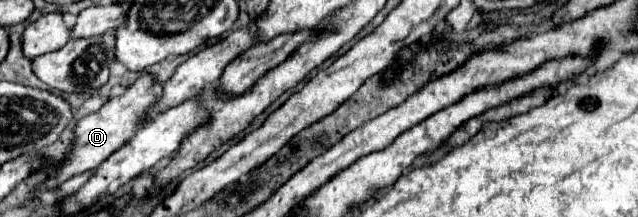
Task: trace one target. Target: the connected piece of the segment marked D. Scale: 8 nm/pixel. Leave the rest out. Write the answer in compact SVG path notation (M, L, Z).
M143 74L133 86L127 88L127 92L123 96L109 98L109 102L99 112L89 114L83 120L79 120L75 126L75 146L73 146L71 156L67 158L67 162L63 162L59 166L57 174L53 178L49 178L43 188L57 186L75 174L97 168L103 160L107 160L113 152L117 152L123 144L127 144L137 134L137 130L143 128L143 124L147 120L147 112L151 110L151 106L157 100L155 86L157 86L157 78L153 74Z

